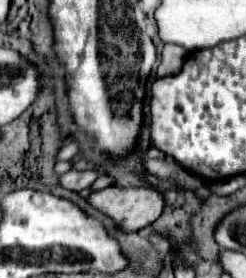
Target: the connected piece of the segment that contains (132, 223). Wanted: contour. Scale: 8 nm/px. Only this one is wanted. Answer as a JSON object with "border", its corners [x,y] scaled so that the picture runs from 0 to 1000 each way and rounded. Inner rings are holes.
{"border":[[[467,676],[378,691],[362,734],[443,777],[500,835],[549,835],[646,784],[663,763],[663,712],[598,676]]]}

